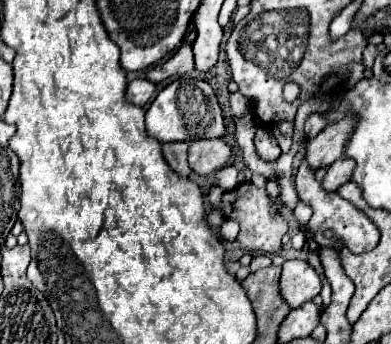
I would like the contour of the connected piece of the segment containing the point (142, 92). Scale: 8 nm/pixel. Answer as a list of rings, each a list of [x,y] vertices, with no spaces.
[[[136,78],[136,80],[132,80],[132,82],[128,84],[126,100],[128,100],[130,104],[134,104],[134,106],[144,106],[144,104],[152,98],[154,88],[156,88],[156,86],[154,86],[152,82],[148,82],[148,80],[144,80],[144,78]]]

